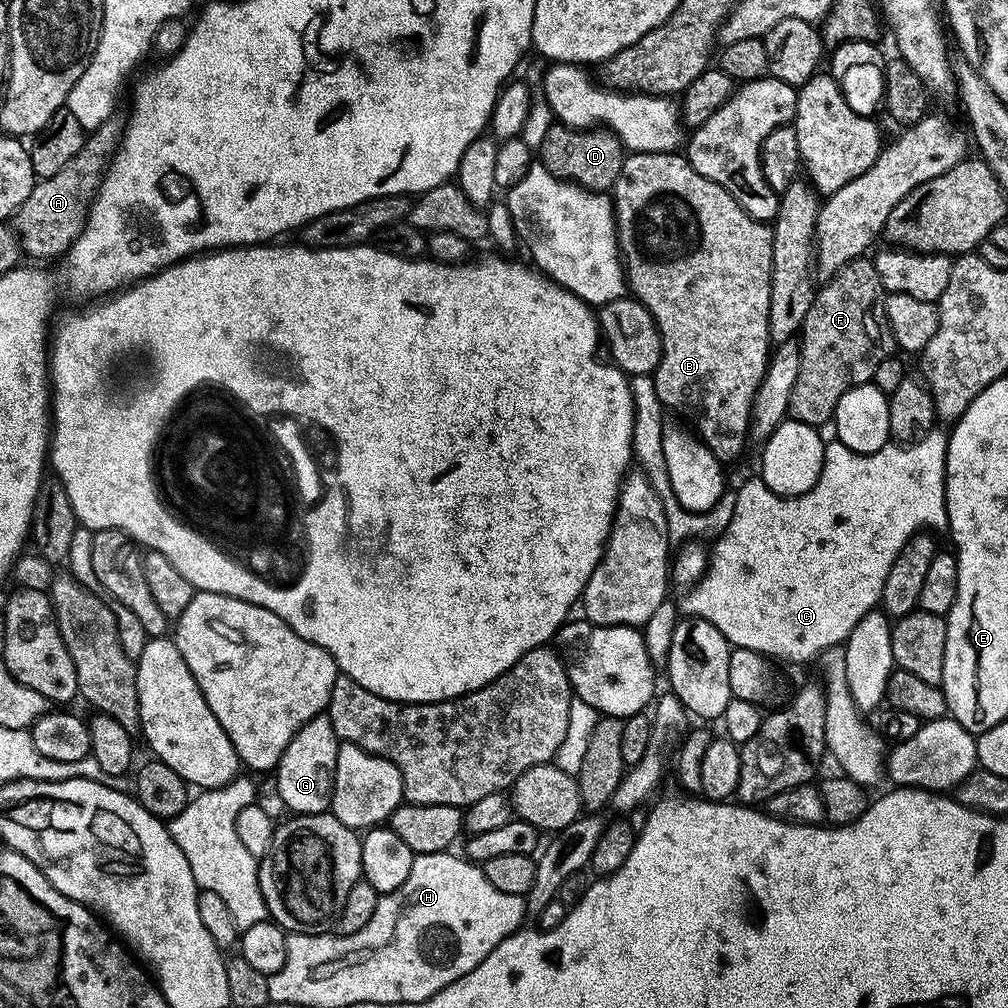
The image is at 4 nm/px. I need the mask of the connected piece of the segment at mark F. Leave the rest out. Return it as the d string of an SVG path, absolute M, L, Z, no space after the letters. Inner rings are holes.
M868 258L851 260L817 291L798 336L800 365L788 403L791 419L813 426L821 426L820 424L826 423L827 420L829 423L838 406L838 398L842 398L846 390L872 381L874 370L878 370L878 362L894 355L897 351L896 339L884 313L885 296L884 283L880 280L875 263Z

